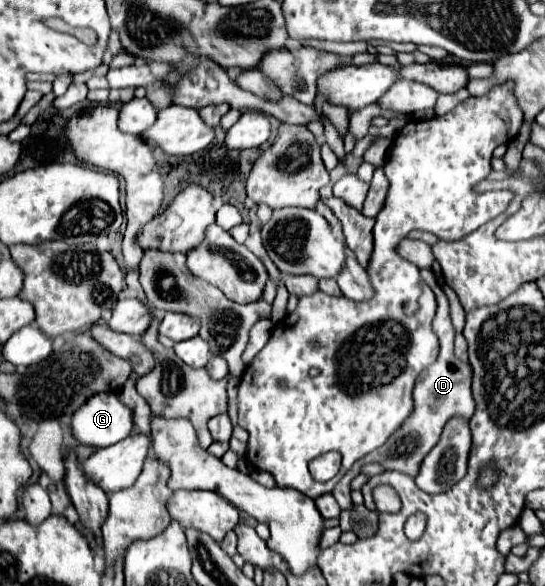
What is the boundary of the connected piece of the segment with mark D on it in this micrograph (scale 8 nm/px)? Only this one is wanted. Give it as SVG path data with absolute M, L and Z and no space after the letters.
M422 268L420 276L432 288L432 292L436 294L438 310L436 310L436 316L434 316L434 332L440 338L440 356L430 368L426 368L418 376L418 380L414 384L414 412L412 412L410 418L406 418L406 424L402 424L402 428L398 428L398 432L394 432L394 436L390 436L390 440L386 440L386 444L382 444L382 448L378 448L378 450L366 454L362 460L354 462L350 472L346 472L346 476L342 476L340 482L336 484L332 494L338 500L340 508L350 508L352 506L350 482L352 482L352 478L356 478L360 474L360 468L366 462L378 462L386 470L396 470L396 472L402 472L402 474L408 474L408 476L416 478L422 460L438 444L444 424L454 416L462 416L464 420L470 420L472 414L474 414L474 398L472 398L472 390L470 390L472 366L454 356L454 326L450 322L450 304L446 300L446 294L438 286L434 274L428 268Z

